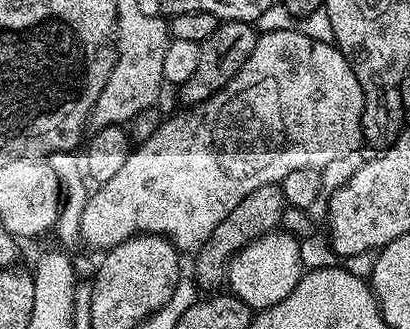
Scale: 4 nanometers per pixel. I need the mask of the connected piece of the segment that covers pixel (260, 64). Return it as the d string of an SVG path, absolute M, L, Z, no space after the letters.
M298 29L292 31L268 31L257 38L254 45L254 53L242 65L242 69L232 78L227 85L218 93L214 93L204 103L189 106L187 109L180 109L173 119L165 118L160 127L154 133L154 137L143 140L135 149L132 149L126 161L123 162L122 169L115 173L110 181L99 184L89 194L85 209L82 210L81 217L81 240L92 247L97 247L100 253L107 253L112 247L116 247L122 241L132 239L136 235L163 235L169 239L176 250L181 253L195 253L218 229L221 223L234 208L242 202L242 197L247 197L254 193L254 189L262 189L262 185L271 183L281 183L286 177L286 173L294 173L294 169L314 169L323 168L330 165L330 161L337 160L338 157L346 157L352 151L361 146L364 134L362 133L362 113L364 112L364 98L362 97L362 85L358 85L358 77L354 77L354 69L346 61L346 57L332 43L314 41L306 37Z

